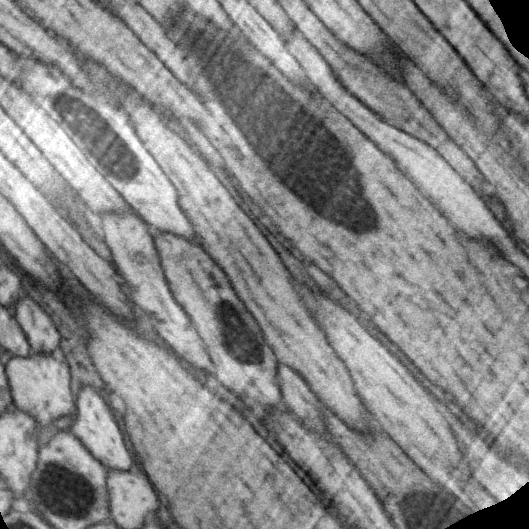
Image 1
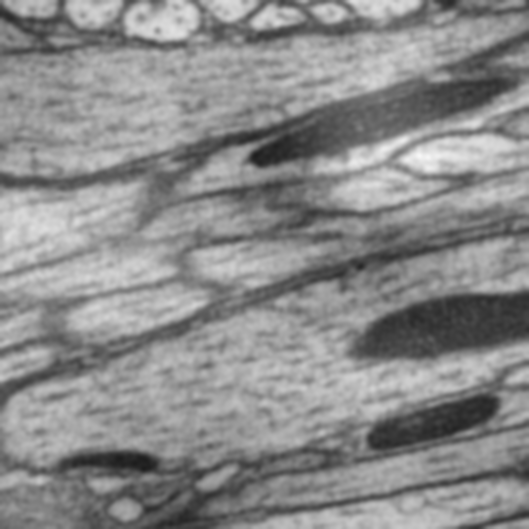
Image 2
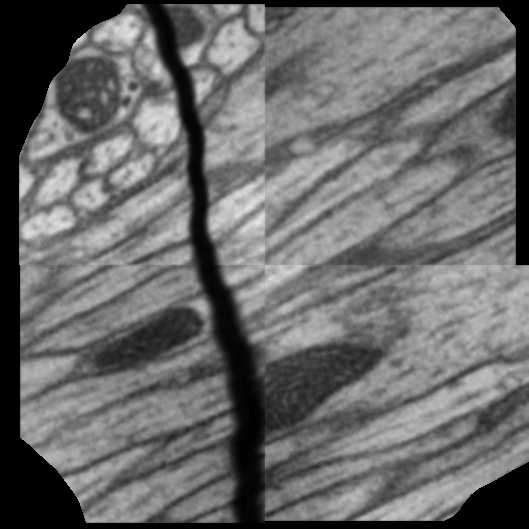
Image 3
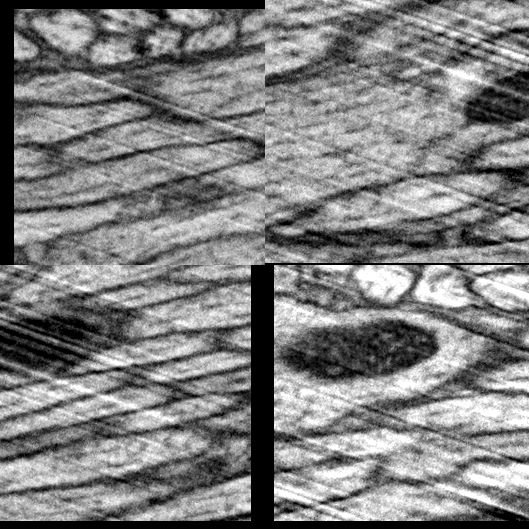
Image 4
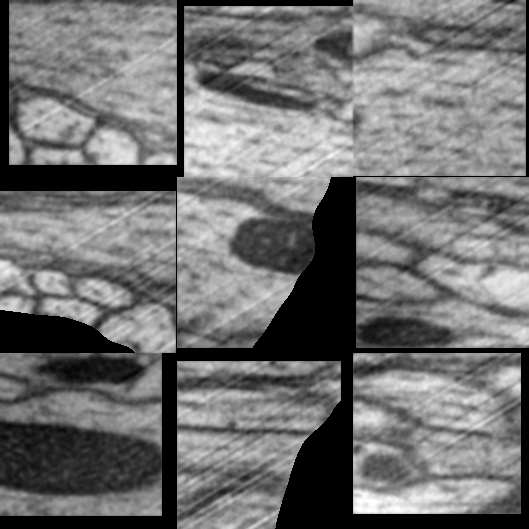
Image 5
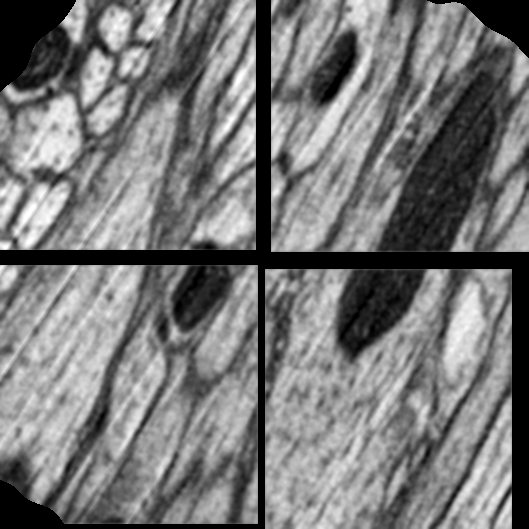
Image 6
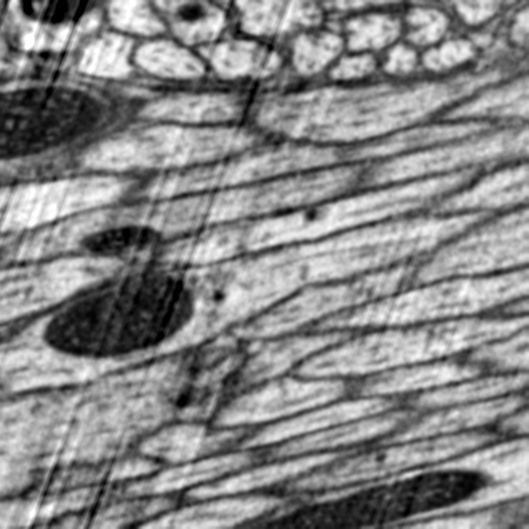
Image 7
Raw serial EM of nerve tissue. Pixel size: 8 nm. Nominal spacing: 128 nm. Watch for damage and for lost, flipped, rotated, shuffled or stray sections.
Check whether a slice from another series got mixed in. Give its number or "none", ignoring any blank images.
none

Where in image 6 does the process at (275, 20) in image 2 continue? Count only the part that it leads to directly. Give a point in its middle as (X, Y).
(106, 115)

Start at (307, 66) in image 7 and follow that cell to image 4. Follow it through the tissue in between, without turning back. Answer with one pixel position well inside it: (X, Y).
(72, 32)

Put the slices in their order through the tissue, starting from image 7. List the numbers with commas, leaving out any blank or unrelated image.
7, 4, 3, 1, 6, 5, 2

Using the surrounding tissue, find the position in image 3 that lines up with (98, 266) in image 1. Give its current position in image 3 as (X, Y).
(177, 235)

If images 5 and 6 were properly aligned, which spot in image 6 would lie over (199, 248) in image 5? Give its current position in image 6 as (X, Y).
(33, 407)

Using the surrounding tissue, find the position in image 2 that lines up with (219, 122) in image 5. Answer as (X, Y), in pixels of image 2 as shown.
(118, 427)

